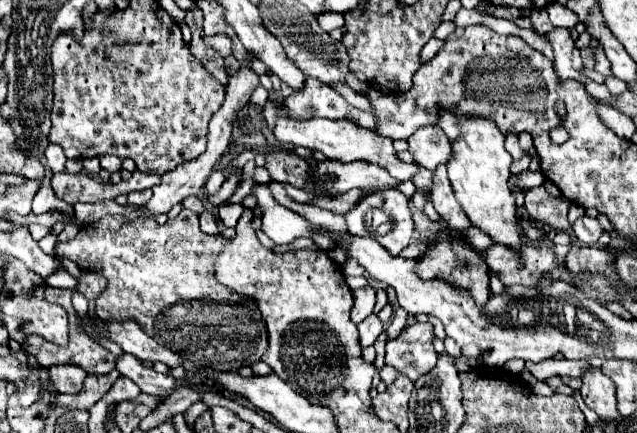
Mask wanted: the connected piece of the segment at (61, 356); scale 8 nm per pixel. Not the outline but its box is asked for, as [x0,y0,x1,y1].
[44,301,116,375]

